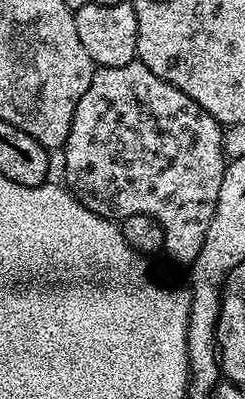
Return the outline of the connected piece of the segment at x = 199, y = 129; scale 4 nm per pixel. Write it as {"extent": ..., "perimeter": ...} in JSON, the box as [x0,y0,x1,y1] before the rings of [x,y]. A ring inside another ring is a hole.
{"extent":[63,62,227,265],"perimeter":[[[134,62],[118,68],[103,68],[94,71],[93,81],[87,86],[83,98],[79,98],[77,109],[73,112],[73,124],[69,127],[69,138],[63,145],[64,152],[65,172],[69,175],[68,187],[83,207],[106,218],[124,218],[131,214],[147,214],[151,218],[155,218],[155,222],[159,222],[159,226],[165,235],[164,255],[169,255],[177,264],[192,265],[194,255],[203,246],[203,238],[207,234],[211,218],[217,212],[219,190],[225,177],[227,157],[221,121],[216,120],[209,111],[196,104],[190,96],[183,94],[181,88],[176,88],[175,85],[169,84],[166,80],[160,80],[143,63]]]}

